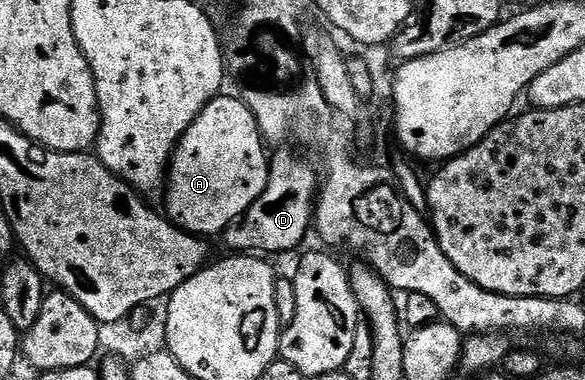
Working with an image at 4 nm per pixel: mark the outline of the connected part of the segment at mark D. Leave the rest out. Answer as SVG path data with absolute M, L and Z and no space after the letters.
M284 151L281 155L273 154L268 168L268 180L266 189L250 205L250 209L241 217L232 222L222 233L222 239L228 242L228 251L232 253L251 253L257 257L273 257L272 255L284 255L292 251L304 238L314 223L314 208L318 202L318 171L311 167L304 159Z

